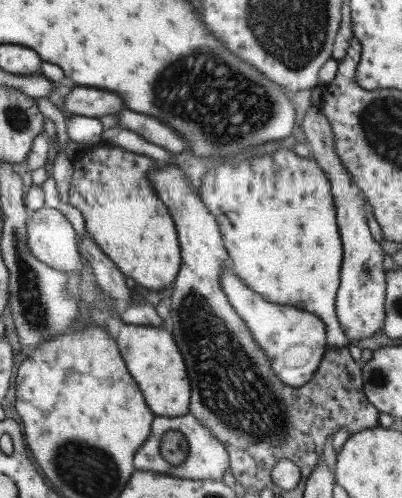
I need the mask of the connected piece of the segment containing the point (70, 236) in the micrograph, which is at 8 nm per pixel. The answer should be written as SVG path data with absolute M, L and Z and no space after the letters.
M41 208L34 211L28 221L28 235L30 238L31 250L39 260L50 264L53 268L65 271L69 277L79 274L82 276L84 264L82 263L82 254L77 247L77 234L69 218L61 212L51 208Z

